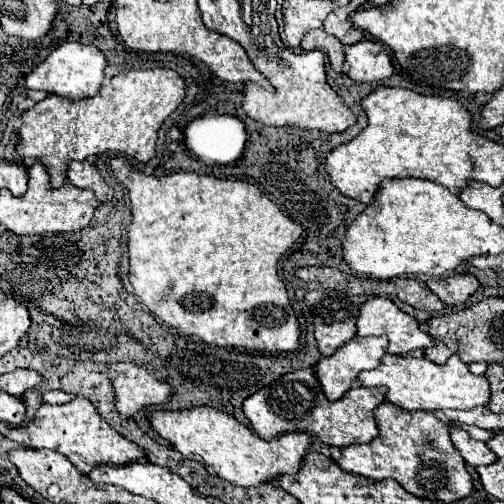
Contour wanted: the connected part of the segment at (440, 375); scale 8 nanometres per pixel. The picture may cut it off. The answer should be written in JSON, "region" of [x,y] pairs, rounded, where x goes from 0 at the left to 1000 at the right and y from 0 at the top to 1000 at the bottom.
{"region":[[[768,704],[760,724],[748,732],[712,740],[712,756],[724,768],[768,768],[768,796],[792,804],[804,815],[938,812],[950,804],[970,804],[974,796],[974,772],[962,748],[938,744],[911,704],[895,704],[883,724],[867,724],[851,712]]]}

